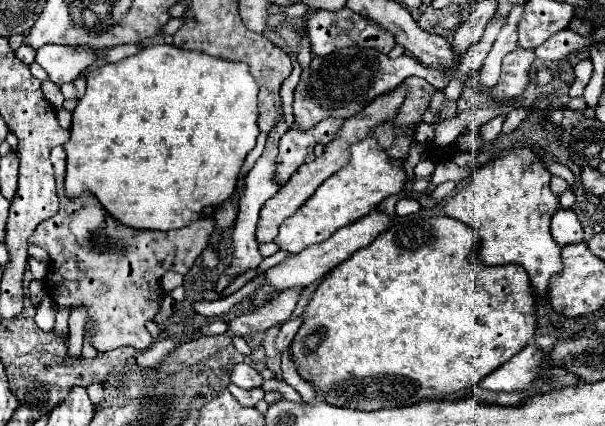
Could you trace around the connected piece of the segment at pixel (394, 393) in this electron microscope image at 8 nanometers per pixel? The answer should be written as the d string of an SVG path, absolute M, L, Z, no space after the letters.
M449 216L443 218L397 218L391 228L379 234L367 248L355 252L349 260L333 268L319 288L315 290L313 298L303 310L303 324L299 326L293 344L291 344L291 358L299 376L313 384L317 396L321 396L331 406L343 406L353 410L379 410L379 408L399 408L399 406L413 406L427 398L439 398L451 392L465 392L471 386L479 384L487 374L495 368L505 364L515 352L519 352L527 342L533 340L537 330L537 312L535 312L535 296L529 286L529 276L521 266L483 266L481 262L471 262L471 252L477 248L477 238L469 226Z

